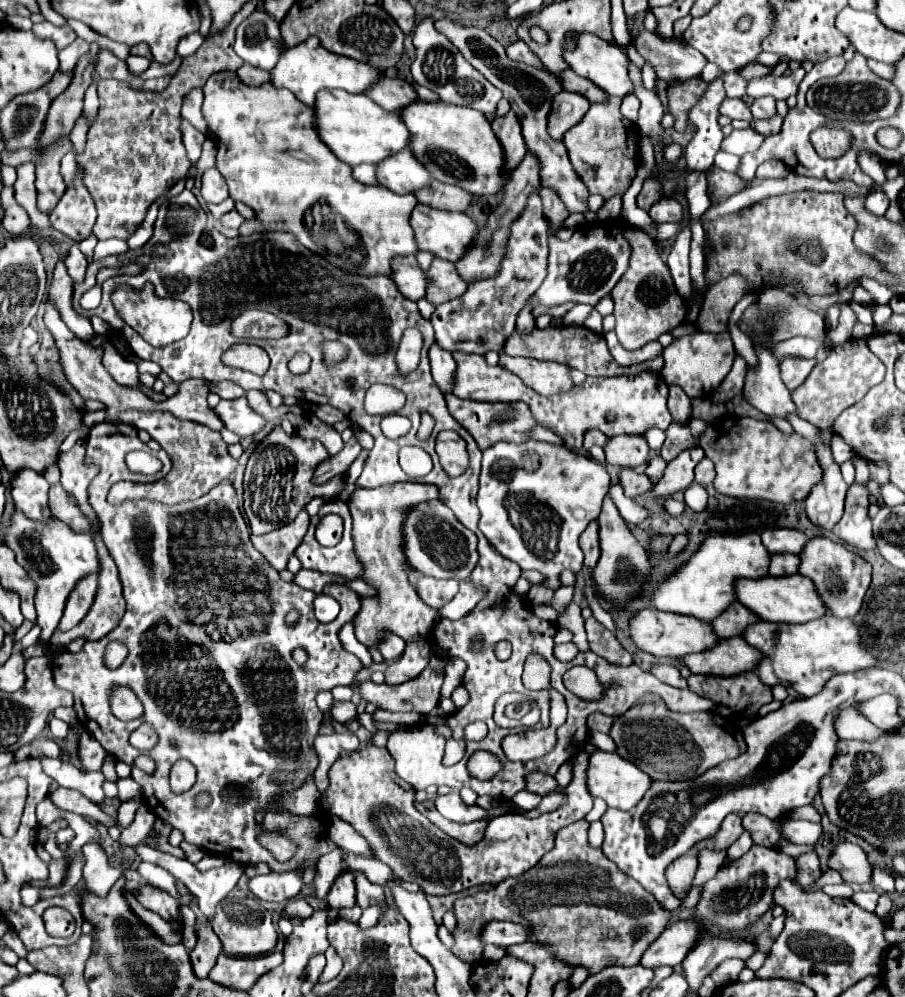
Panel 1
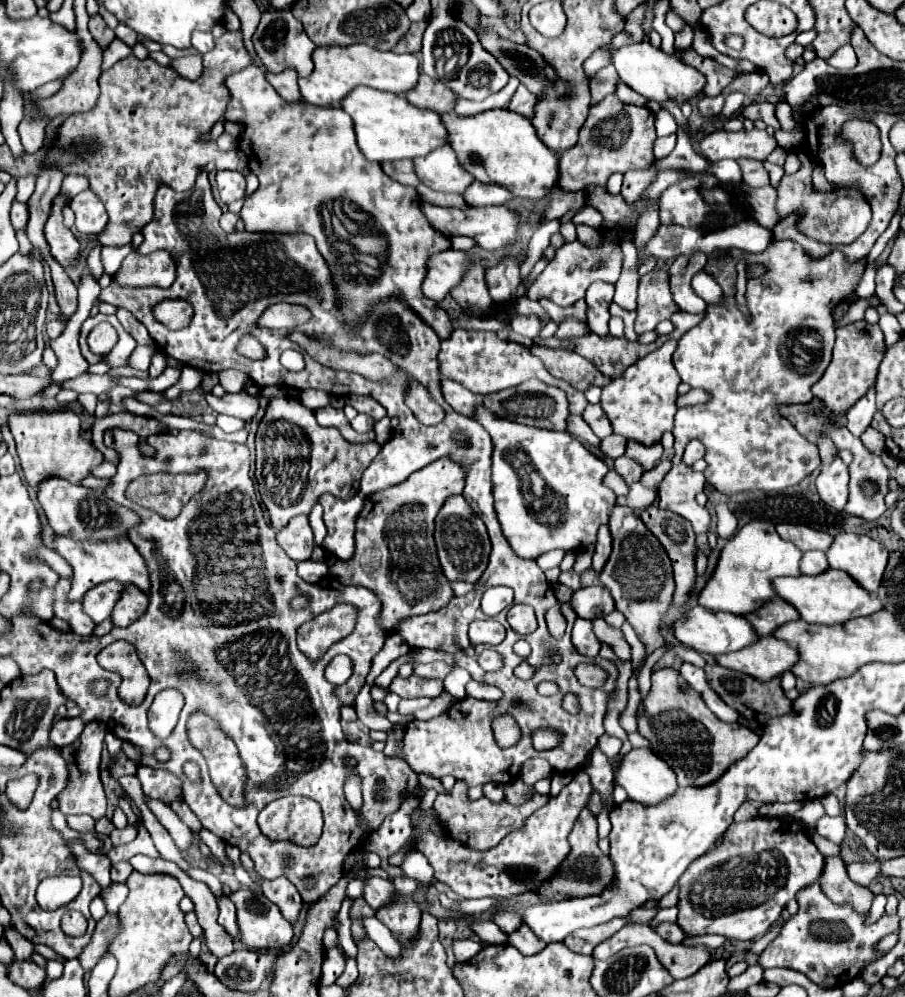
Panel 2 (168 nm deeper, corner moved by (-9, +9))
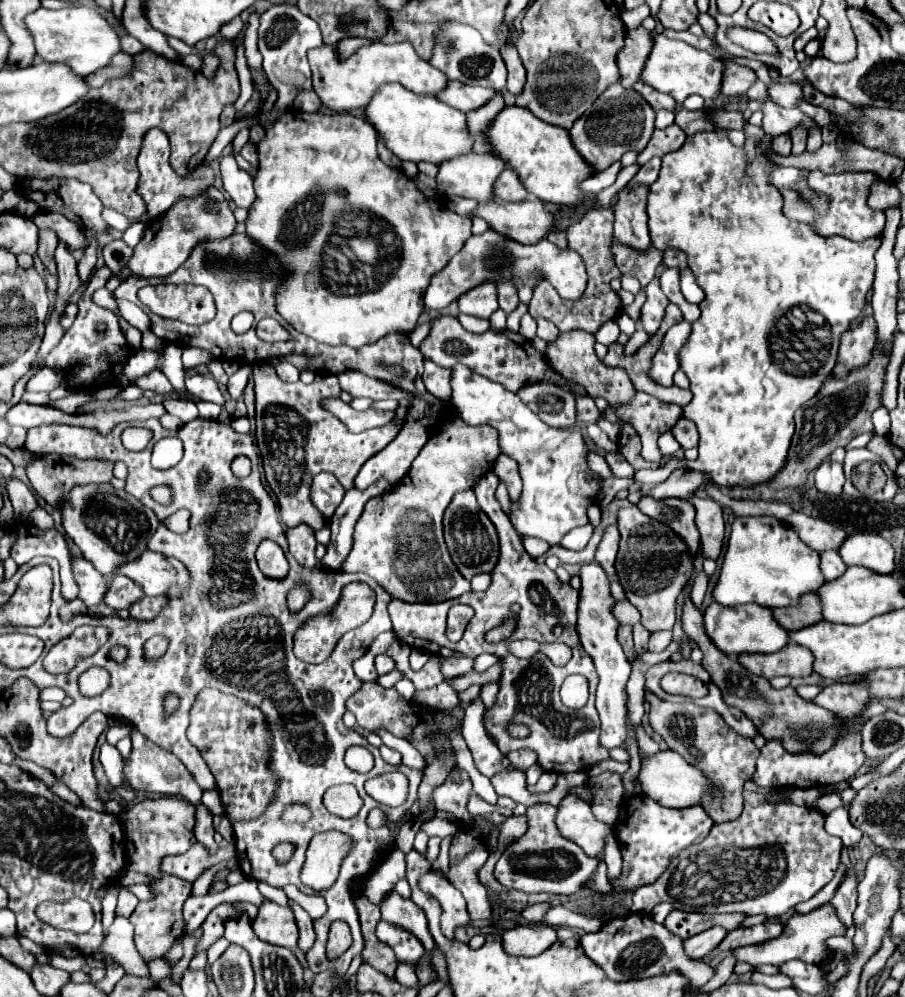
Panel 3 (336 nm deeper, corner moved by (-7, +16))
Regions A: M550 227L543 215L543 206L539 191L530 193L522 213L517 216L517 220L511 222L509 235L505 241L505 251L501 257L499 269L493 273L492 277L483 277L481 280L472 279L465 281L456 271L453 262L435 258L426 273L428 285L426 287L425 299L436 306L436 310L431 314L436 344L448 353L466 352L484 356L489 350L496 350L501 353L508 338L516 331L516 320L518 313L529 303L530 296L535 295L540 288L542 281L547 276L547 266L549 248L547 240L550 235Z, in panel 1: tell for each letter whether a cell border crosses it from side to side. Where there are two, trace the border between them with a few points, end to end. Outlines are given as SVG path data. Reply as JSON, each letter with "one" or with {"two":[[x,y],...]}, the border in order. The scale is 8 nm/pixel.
{"A":{"two":[[467,281],[462,293],[444,300],[436,306]]}}

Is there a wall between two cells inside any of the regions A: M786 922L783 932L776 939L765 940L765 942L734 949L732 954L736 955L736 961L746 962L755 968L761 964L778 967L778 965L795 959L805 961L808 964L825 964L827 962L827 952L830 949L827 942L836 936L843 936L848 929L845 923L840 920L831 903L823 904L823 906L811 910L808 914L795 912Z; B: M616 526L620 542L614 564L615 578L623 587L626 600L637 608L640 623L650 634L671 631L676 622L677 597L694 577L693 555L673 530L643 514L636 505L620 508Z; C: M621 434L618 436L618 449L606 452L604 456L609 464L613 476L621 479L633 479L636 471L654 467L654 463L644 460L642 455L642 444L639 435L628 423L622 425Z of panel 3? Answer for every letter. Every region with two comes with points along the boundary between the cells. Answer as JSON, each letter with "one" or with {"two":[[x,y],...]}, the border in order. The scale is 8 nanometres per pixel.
{"A":"one","B":"one","C":{"two":[[618,449],[623,458],[636,470]]}}

